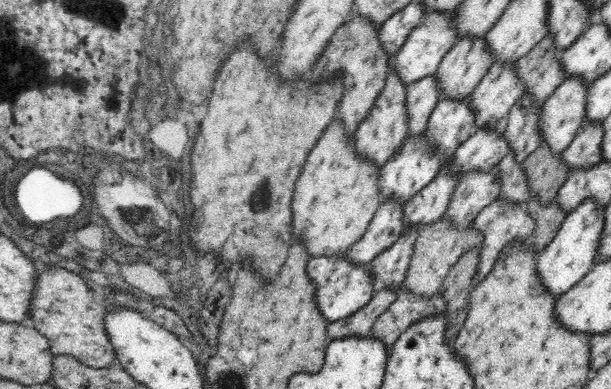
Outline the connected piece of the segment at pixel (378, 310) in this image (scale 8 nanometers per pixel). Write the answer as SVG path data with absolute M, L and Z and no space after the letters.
M404 282L390 284L390 286L388 284L378 286L366 306L362 306L360 310L356 310L354 314L350 314L346 318L340 318L340 320L328 324L330 340L340 338L340 336L348 336L348 334L362 334L362 336L370 334L376 318L398 298L400 292L404 292Z

